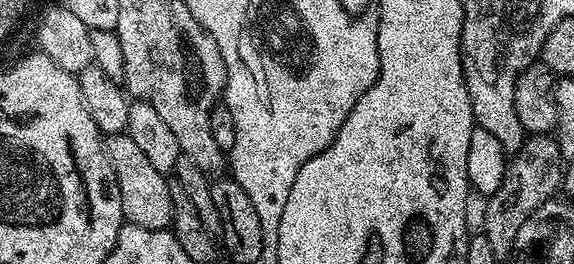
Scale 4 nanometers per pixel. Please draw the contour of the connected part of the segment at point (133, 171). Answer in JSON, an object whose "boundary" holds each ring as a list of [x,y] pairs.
{"boundary":[[[127,132],[111,133],[104,138],[105,153],[109,157],[109,162],[113,168],[113,174],[117,180],[119,187],[119,195],[121,196],[121,215],[128,224],[138,225],[139,227],[147,227],[148,229],[169,229],[173,224],[173,194],[171,185],[168,185],[166,174],[155,171],[151,165],[151,161],[147,156],[143,155],[138,144],[131,139]]]}

